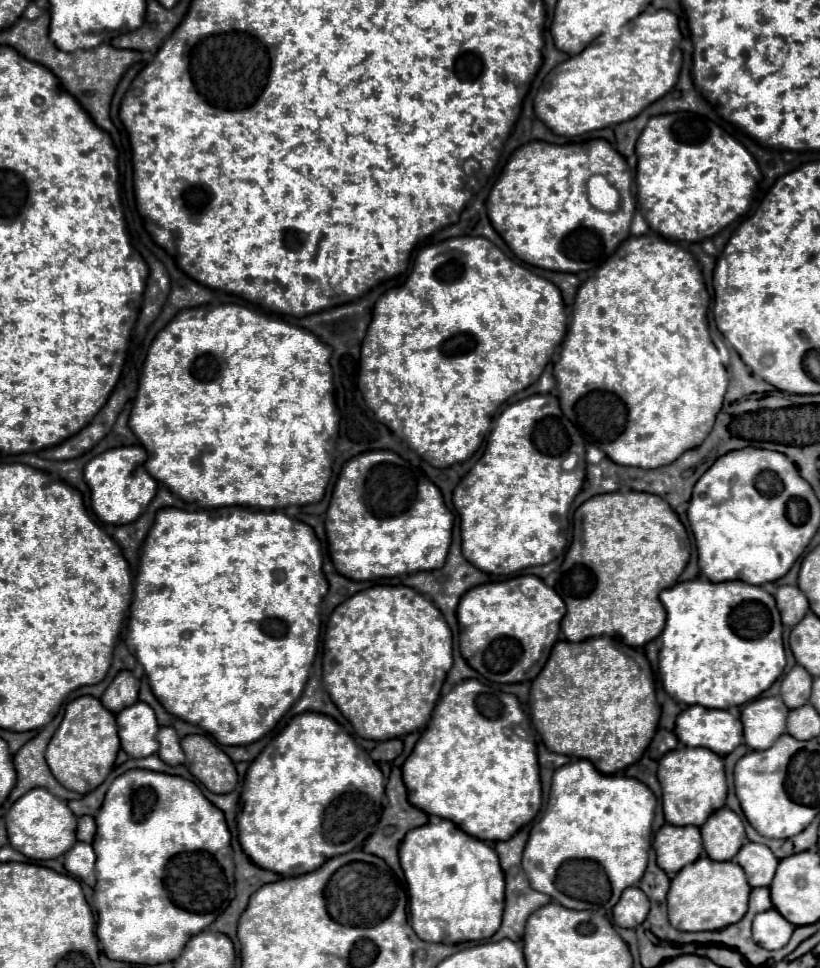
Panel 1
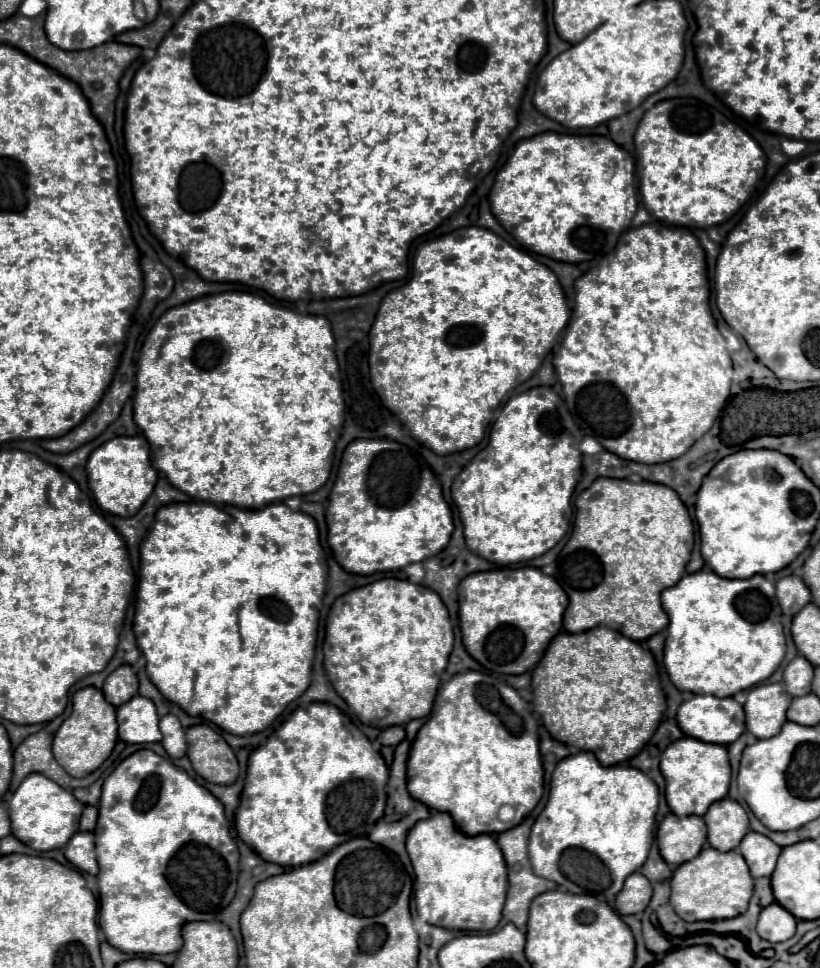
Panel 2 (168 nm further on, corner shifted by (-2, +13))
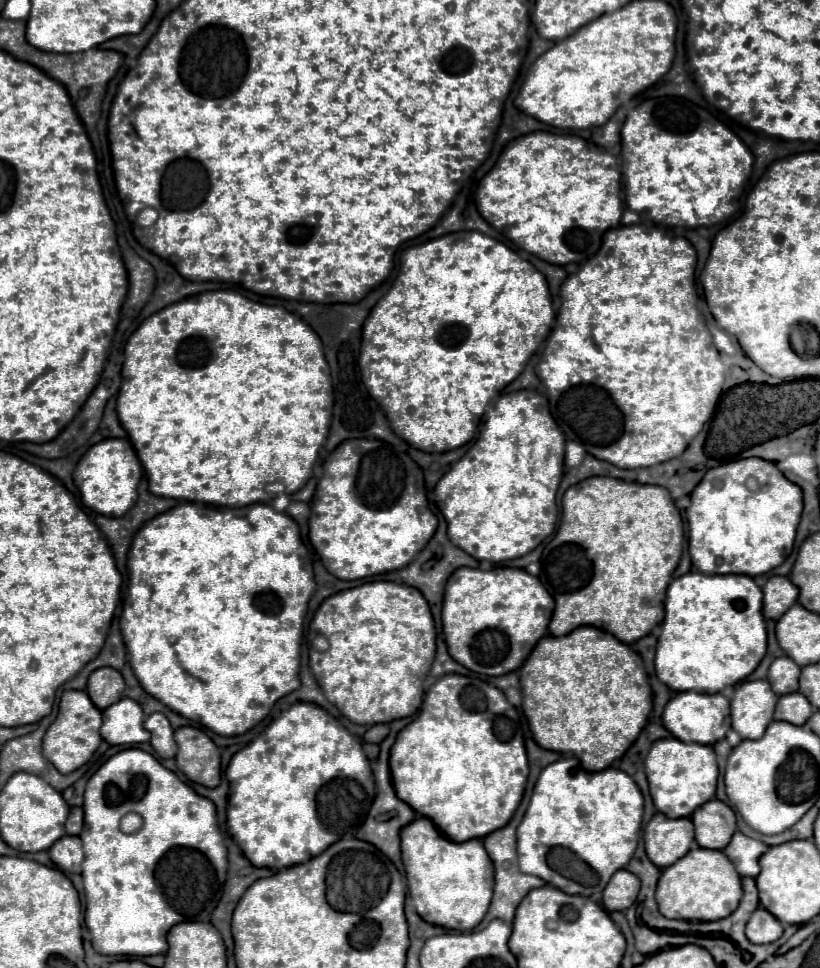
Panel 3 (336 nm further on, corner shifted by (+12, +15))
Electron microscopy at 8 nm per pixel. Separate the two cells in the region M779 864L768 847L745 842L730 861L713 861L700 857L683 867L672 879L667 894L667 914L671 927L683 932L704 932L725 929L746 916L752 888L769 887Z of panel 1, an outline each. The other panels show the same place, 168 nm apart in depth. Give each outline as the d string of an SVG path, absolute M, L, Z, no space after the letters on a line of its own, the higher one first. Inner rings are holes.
M745 842L731 861L738 863L746 874L749 887L769 887L779 864L768 847L760 843Z
M700 857L683 867L672 879L667 894L667 914L671 927L683 932L725 929L746 916L750 892L744 869L734 861L713 861Z

